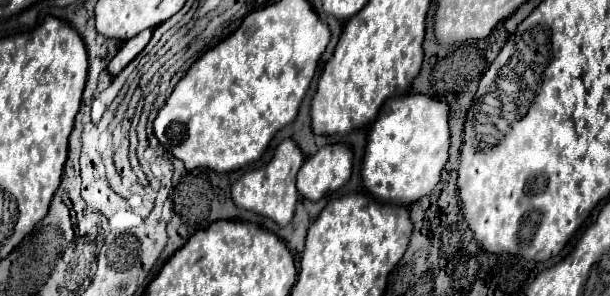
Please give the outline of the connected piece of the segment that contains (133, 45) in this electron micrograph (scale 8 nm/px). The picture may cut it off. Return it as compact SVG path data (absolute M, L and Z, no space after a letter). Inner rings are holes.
M145 28L141 34L129 38L129 42L125 42L123 48L121 48L121 50L115 54L115 58L109 62L109 66L107 66L109 74L111 74L111 76L117 76L117 74L147 46L151 34L153 34L153 30L151 30L151 28Z

